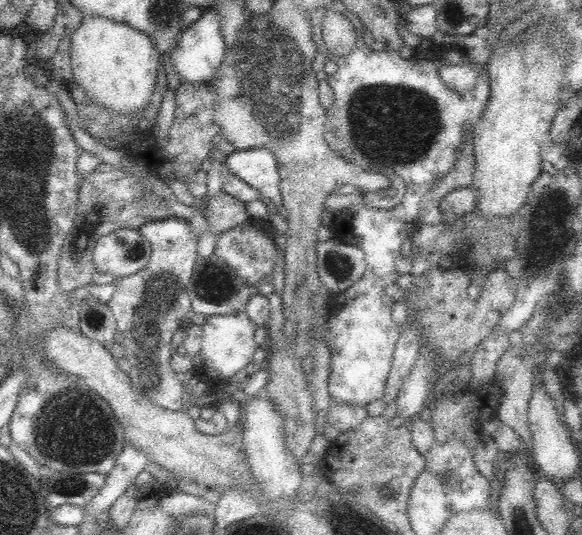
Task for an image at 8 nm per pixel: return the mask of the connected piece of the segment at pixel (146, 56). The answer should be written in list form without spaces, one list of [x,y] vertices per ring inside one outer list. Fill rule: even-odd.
[[[84,17],[80,27],[70,38],[71,66],[74,74],[71,82],[76,82],[85,89],[87,101],[94,102],[97,106],[115,114],[140,115],[140,112],[150,104],[158,82],[156,72],[158,72],[160,52],[154,48],[152,40],[144,32],[134,30],[127,24],[102,17]]]

